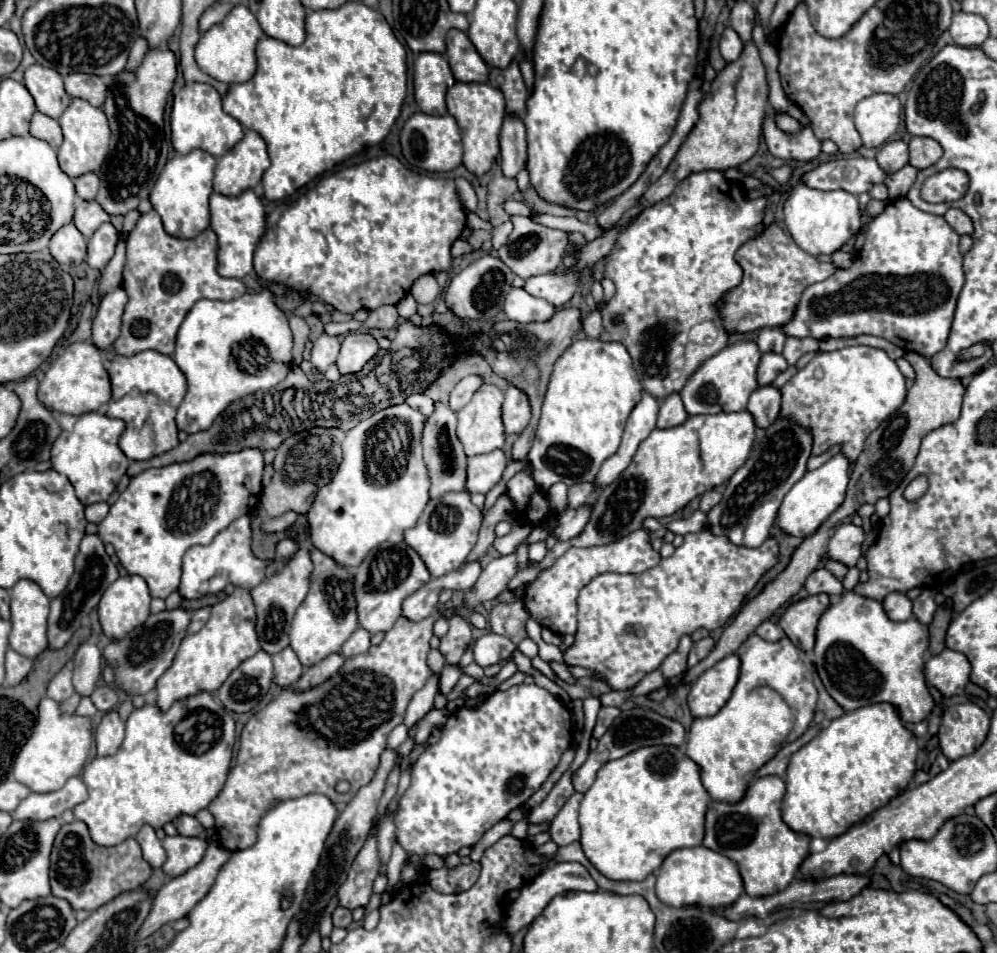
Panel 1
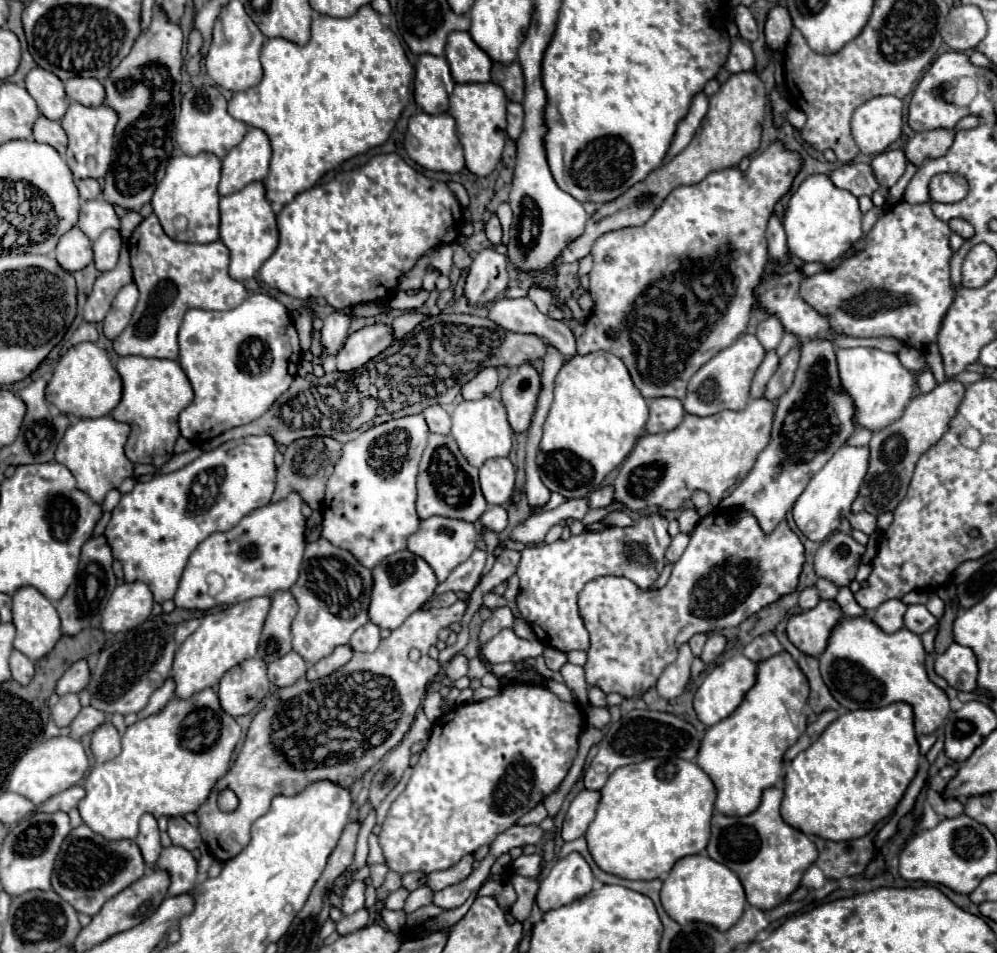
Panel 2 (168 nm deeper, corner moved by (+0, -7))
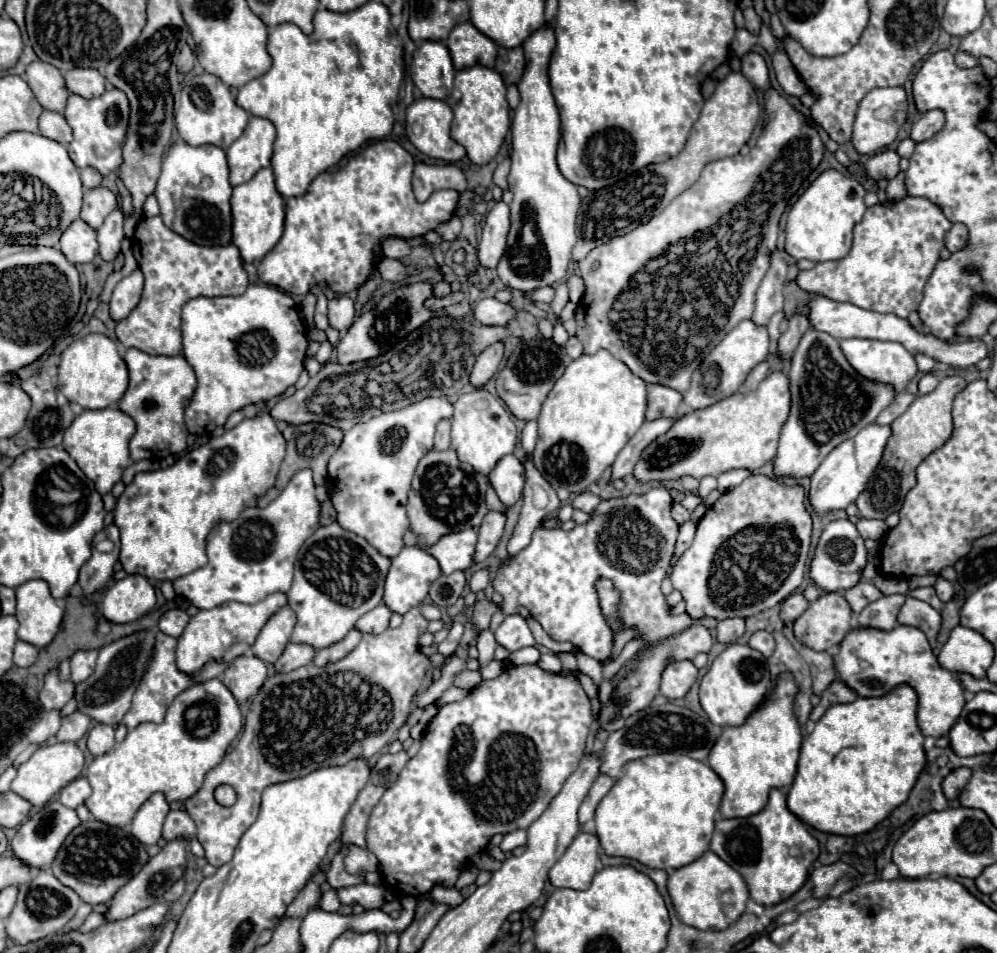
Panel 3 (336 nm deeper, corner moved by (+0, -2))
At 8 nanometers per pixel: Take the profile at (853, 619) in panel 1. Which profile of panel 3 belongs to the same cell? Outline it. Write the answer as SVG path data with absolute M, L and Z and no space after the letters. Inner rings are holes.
M897 626L889 632L873 628L851 630L835 656L837 676L859 696L883 696L899 684L911 684L918 696L917 724L923 736L947 736L965 706L965 688L953 672L939 666L927 636L919 628Z

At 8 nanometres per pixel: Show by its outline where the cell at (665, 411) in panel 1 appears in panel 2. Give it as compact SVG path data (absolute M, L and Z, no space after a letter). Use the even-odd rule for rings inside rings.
M659 397L649 405L649 423L645 425L645 429L649 429L649 433L665 433L675 429L683 421L683 417L685 409L679 399Z

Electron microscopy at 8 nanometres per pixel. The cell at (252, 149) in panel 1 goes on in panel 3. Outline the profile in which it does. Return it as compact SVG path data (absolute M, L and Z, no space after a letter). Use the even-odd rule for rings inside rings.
M251 116L243 134L227 150L233 186L251 180L257 170L267 168L271 164L273 142L275 142L275 126L271 124L271 120Z

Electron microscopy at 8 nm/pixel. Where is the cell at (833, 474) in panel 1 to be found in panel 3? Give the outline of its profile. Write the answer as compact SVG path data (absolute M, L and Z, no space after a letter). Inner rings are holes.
M869 424L859 430L855 438L849 438L835 446L829 456L821 462L821 466L811 474L811 490L809 490L809 500L815 512L825 514L829 510L845 510L849 504L857 500L857 496L865 490L873 470L881 462L883 450L891 438L891 426L879 426L879 424Z

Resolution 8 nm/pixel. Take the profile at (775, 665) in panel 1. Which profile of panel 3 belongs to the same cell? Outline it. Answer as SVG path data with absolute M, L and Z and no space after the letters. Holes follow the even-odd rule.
M781 674L777 688L769 700L753 712L743 726L723 728L715 748L709 754L709 766L719 774L725 784L721 800L723 818L747 818L763 810L771 788L791 786L799 760L801 728L793 714L793 700L797 684L791 674Z

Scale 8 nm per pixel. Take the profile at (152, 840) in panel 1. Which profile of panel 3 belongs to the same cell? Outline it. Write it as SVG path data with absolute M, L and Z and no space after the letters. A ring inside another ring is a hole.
M161 792L153 794L135 814L131 822L131 834L143 844L157 844L157 840L161 838L161 828L167 812L169 812L169 802L165 794Z

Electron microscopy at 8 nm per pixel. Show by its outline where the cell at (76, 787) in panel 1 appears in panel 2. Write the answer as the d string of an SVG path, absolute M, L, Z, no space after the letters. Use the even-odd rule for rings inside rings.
M81 785L69 787L67 791L47 799L43 805L39 805L35 811L37 813L57 813L57 811L65 811L69 813L73 807L77 807L77 803L85 797L85 789Z

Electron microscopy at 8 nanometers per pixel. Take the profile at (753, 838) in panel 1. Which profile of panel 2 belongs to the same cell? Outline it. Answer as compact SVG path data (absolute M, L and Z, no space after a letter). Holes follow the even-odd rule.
M769 787L763 791L761 805L745 817L727 817L715 813L711 819L711 841L707 855L737 873L747 901L757 909L773 909L787 901L799 887L805 869L817 859L815 843L801 831L787 825L779 815L783 789Z

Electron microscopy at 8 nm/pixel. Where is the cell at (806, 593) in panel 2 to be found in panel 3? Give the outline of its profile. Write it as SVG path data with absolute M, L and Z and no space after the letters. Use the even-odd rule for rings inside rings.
M791 594L789 598L783 600L779 616L783 622L795 622L807 610L807 606L809 602L803 598L803 594Z

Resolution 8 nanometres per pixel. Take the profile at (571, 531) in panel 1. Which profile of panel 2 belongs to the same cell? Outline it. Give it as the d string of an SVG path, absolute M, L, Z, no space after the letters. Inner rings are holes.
M607 485L607 489L599 489L589 495L589 509L599 509L609 503L611 503L611 485Z

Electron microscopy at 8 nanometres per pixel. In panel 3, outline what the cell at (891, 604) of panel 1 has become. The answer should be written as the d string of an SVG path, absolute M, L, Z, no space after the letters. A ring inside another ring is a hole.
M891 594L883 596L877 602L871 602L867 608L861 610L857 624L859 628L875 628L875 630L893 630L897 624L899 608L903 606L905 596L903 594Z

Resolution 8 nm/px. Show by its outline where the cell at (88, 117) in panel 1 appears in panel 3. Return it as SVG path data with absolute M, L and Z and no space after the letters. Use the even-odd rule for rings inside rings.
M107 86L105 94L97 98L81 98L77 94L71 94L67 100L67 108L63 112L69 126L73 128L73 140L69 144L69 156L79 168L93 166L103 176L115 172L123 162L123 144L125 134L129 128L129 100L123 90L115 86Z

